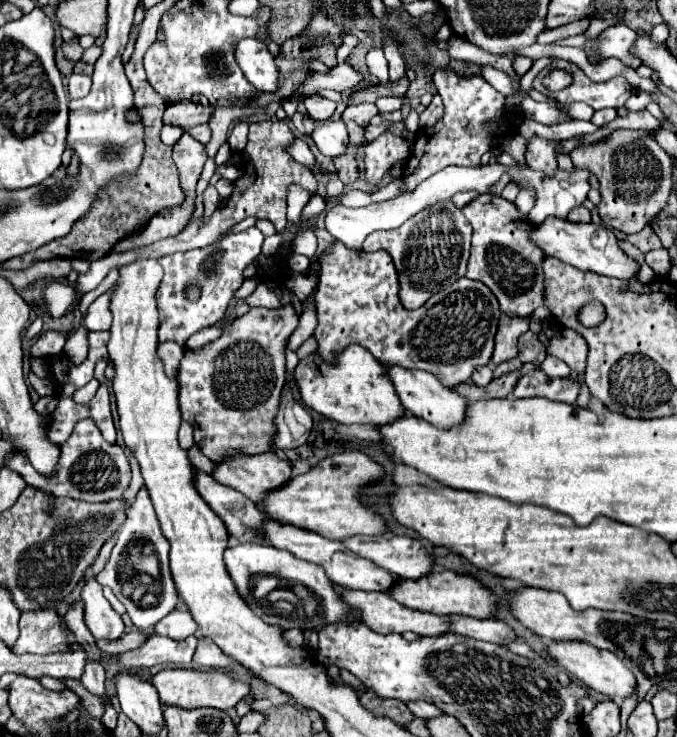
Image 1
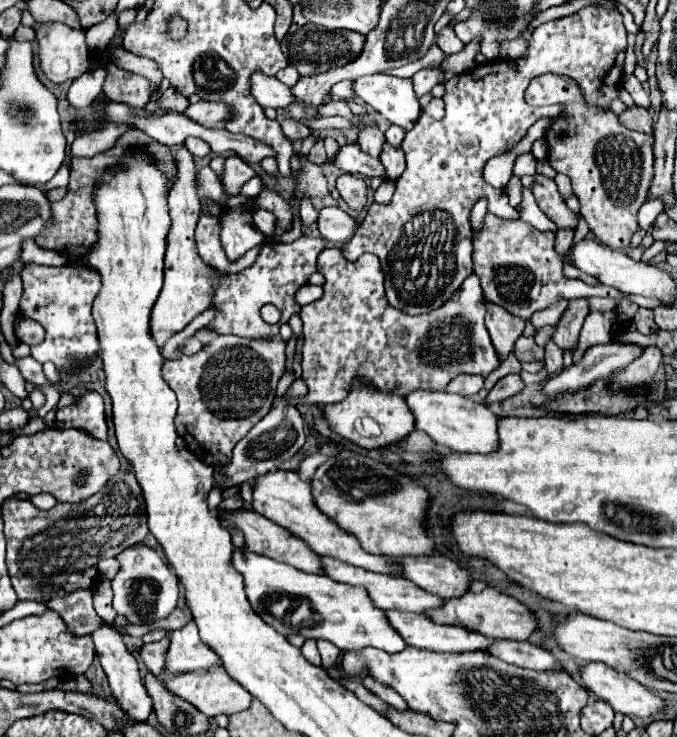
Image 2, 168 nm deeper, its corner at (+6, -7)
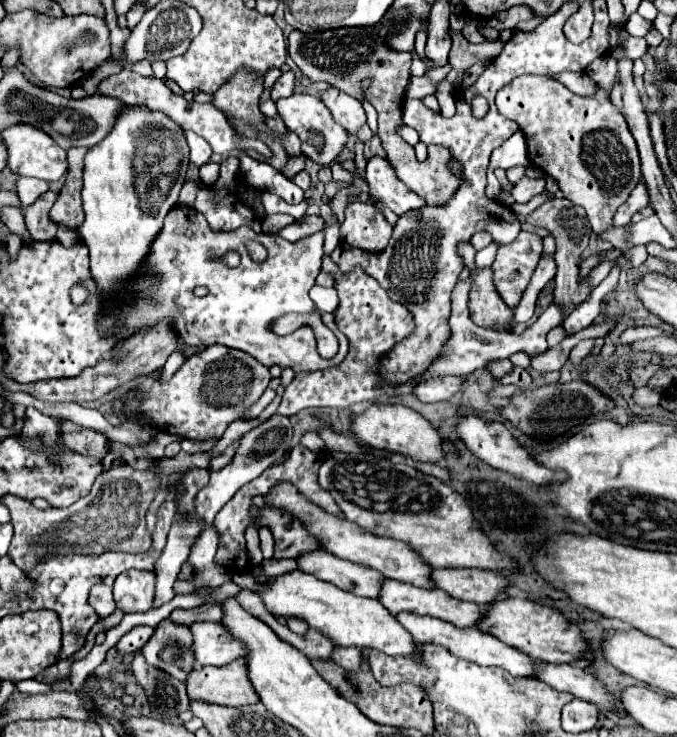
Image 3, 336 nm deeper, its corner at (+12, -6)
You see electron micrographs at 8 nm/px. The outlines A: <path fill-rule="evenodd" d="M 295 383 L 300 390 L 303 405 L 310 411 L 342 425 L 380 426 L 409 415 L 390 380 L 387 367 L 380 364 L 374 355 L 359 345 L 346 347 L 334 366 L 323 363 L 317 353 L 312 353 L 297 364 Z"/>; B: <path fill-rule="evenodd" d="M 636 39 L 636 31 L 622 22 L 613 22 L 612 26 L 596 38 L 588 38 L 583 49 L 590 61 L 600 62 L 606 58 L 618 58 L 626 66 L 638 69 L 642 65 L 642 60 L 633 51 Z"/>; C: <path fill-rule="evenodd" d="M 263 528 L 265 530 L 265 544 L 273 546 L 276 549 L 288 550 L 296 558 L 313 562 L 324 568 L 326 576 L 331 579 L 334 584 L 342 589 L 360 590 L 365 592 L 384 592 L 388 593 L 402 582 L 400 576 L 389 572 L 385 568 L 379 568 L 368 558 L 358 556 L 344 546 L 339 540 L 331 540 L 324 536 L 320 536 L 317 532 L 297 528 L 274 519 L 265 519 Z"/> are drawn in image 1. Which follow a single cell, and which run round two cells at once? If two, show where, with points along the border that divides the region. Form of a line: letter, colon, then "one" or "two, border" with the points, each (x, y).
A: one
B: one
C: one

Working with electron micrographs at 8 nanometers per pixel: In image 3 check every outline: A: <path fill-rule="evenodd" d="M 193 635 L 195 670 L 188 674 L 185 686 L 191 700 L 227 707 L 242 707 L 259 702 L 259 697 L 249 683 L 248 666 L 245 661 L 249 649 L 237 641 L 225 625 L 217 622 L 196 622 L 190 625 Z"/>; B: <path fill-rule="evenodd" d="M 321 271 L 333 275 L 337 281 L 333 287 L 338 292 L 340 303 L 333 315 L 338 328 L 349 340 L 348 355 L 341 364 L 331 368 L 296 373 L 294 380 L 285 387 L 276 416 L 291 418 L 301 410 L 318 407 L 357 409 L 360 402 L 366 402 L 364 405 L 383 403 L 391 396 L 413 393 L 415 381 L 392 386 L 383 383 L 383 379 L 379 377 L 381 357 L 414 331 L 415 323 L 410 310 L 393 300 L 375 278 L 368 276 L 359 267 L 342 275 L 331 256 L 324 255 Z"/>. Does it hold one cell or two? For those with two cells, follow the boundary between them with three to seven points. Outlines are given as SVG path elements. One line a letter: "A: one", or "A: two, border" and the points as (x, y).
A: two, border (244, 659), (240, 657), (224, 665), (207, 664), (196, 666)
B: one

